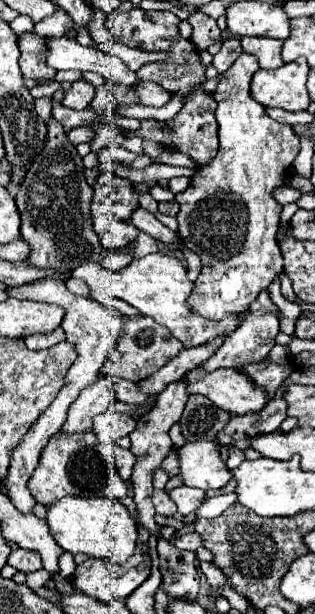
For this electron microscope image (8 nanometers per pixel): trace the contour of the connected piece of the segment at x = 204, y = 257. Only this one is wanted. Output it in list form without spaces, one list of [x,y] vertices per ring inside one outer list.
[[[243,52],[231,64],[231,68],[219,76],[221,82],[213,92],[213,98],[217,100],[219,152],[213,158],[213,162],[199,166],[195,176],[191,178],[189,188],[175,196],[175,200],[181,204],[181,210],[175,216],[179,222],[179,234],[203,262],[203,270],[195,282],[195,290],[189,296],[189,306],[197,314],[203,314],[205,318],[211,318],[215,322],[227,316],[229,312],[247,312],[249,304],[257,298],[259,290],[267,290],[267,286],[283,270],[283,256],[275,240],[283,206],[273,198],[273,190],[283,186],[285,178],[291,174],[293,160],[299,154],[299,144],[295,144],[297,136],[291,130],[291,126],[279,124],[273,118],[269,118],[265,114],[265,106],[251,98],[249,84],[257,70],[257,58],[253,54]]]

